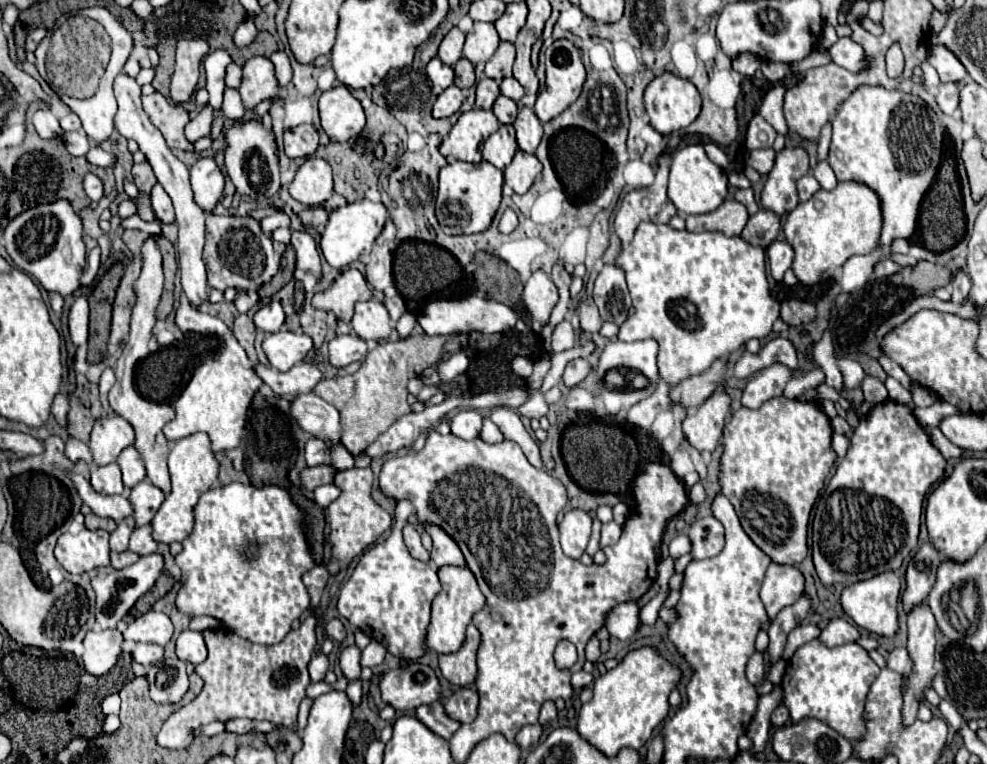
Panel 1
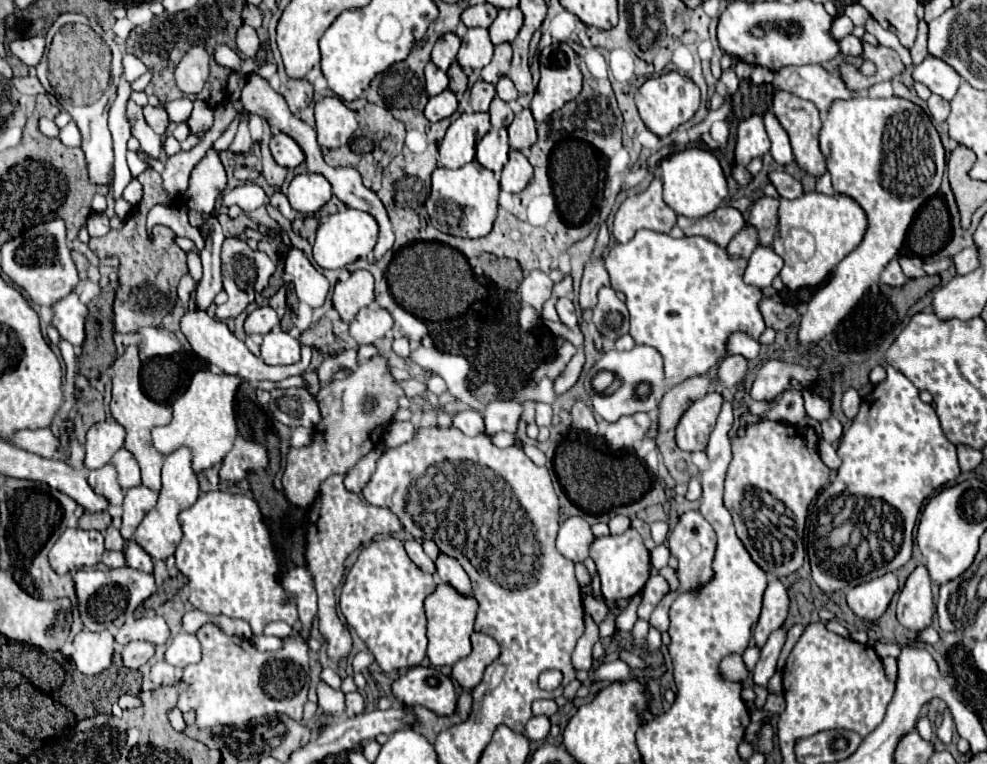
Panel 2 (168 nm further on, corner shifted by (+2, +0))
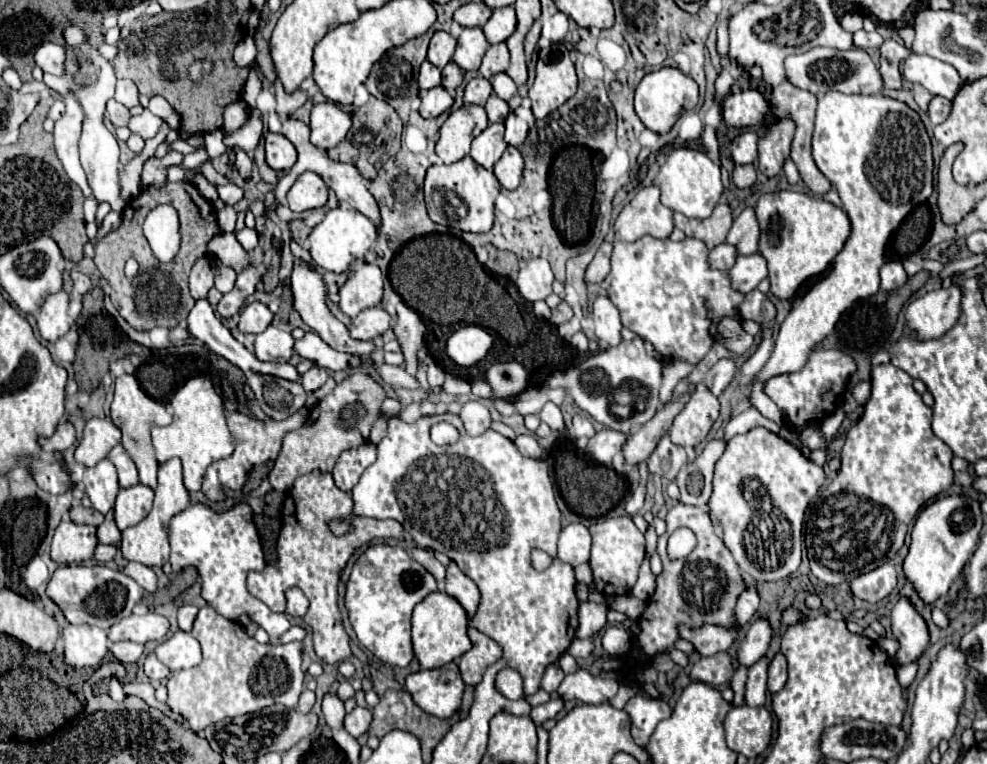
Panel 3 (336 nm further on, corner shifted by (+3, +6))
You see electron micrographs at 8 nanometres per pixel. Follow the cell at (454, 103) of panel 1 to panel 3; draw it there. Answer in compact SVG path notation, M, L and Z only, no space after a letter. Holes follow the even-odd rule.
M433 87L433 89L429 89L427 93L421 95L419 113L425 119L439 117L443 111L451 109L451 105L453 105L453 97L443 87Z

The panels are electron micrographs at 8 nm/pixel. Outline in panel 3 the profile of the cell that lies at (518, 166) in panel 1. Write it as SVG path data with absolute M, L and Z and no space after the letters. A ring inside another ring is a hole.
M507 147L495 165L495 177L505 189L517 189L523 175L523 157L517 147Z

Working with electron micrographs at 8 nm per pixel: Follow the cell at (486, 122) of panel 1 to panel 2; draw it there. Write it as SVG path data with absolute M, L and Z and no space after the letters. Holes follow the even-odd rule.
M462 113L448 127L438 151L438 163L442 167L462 167L470 163L476 155L476 143L490 131L490 115L488 113Z

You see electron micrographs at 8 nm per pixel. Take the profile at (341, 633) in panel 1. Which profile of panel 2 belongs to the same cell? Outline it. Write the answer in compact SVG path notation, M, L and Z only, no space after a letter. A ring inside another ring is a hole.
M332 475L320 485L320 495L316 503L308 511L308 527L306 527L306 561L308 569L314 577L314 587L318 593L318 619L320 619L320 633L326 637L328 643L328 657L332 661L340 661L352 649L352 637L346 625L336 615L336 599L334 589L340 585L344 577L344 561L346 557L362 547L368 545L376 535L386 535L400 531L400 521L394 513L382 507L374 507L366 503L358 493L352 493L344 487L344 475Z

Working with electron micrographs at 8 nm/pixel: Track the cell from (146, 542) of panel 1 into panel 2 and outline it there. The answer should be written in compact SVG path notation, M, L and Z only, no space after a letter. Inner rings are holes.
M134 539L128 541L128 547L124 553L126 553L126 565L140 571L152 571L152 557Z

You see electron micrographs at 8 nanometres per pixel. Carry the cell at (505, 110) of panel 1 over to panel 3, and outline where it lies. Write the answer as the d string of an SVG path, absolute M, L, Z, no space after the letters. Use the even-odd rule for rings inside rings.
M493 93L493 95L489 97L487 105L485 105L485 111L487 111L491 123L503 123L503 121L507 119L507 115L509 115L509 105L507 105L507 101L499 99L499 97Z

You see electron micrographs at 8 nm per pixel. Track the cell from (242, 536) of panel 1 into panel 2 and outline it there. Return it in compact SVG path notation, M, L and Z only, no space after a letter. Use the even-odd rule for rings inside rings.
M228 491L202 493L178 519L184 537L176 547L176 567L188 577L188 601L196 609L244 619L250 623L254 635L260 635L272 621L294 625L298 619L296 599L288 595L278 581L278 551L254 499Z

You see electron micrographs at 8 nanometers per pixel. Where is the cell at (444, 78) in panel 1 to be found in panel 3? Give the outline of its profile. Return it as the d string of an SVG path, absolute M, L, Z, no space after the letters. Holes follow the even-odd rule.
M425 61L419 71L419 91L429 91L437 85L441 85L441 71L429 61Z

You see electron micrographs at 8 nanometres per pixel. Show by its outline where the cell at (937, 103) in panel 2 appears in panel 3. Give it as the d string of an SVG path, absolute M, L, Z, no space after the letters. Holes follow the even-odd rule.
M933 97L929 103L929 119L933 125L943 123L949 117L951 111L951 101L947 101L945 97Z

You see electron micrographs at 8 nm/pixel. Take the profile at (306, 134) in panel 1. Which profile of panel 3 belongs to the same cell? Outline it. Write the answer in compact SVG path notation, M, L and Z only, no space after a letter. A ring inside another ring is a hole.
M265 133L267 165L275 171L289 171L297 161L297 151L291 141L279 133Z

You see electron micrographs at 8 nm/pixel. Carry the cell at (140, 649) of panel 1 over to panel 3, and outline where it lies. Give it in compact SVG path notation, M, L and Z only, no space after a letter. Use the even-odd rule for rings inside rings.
M121 641L121 643L113 643L113 645L111 645L111 653L113 653L115 659L121 661L123 665L127 665L127 663L137 663L137 659L143 655L143 645L133 643L133 641Z

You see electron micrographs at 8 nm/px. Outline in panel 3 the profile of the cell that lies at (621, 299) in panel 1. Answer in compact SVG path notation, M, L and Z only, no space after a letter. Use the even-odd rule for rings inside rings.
M597 297L593 303L593 321L595 321L595 335L599 343L617 345L621 343L621 315L609 297Z

